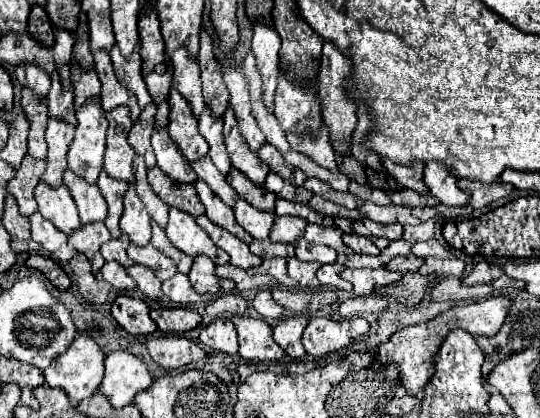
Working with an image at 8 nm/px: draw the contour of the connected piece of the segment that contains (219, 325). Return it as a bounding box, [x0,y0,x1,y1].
[200,318,238,356]

